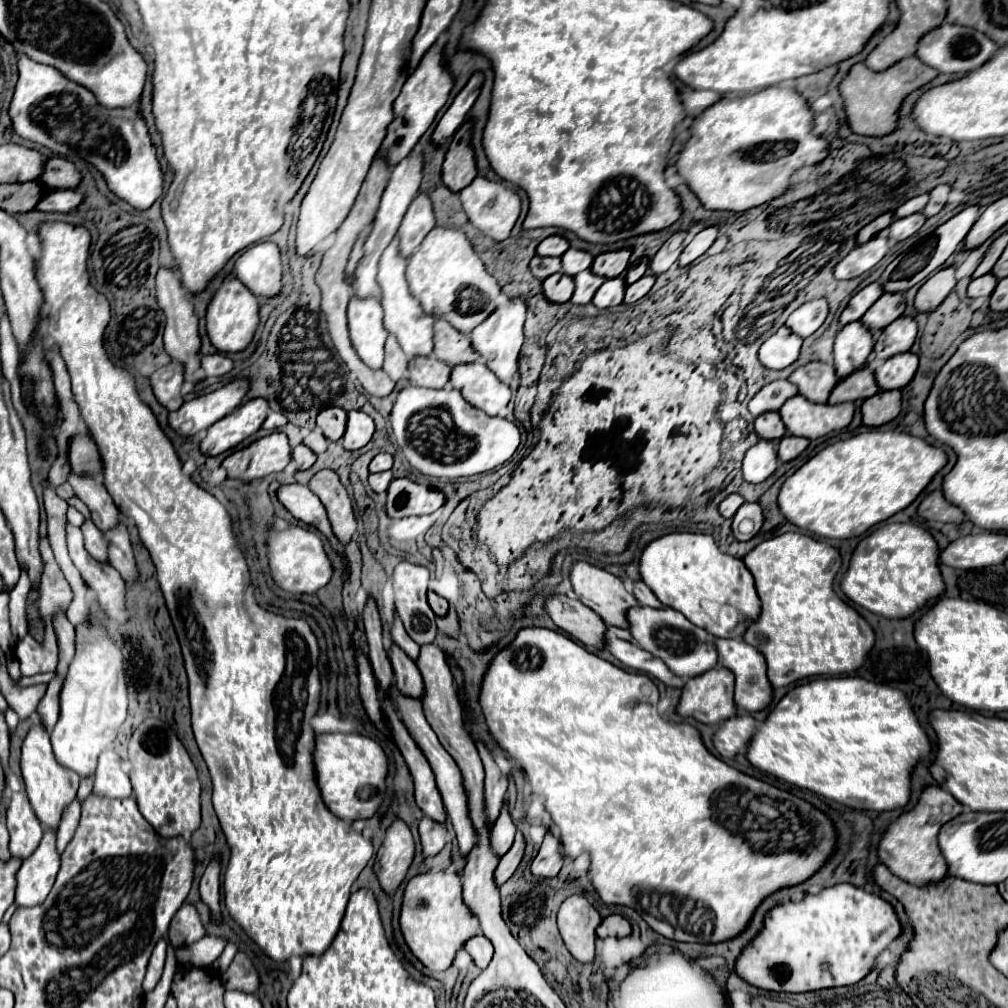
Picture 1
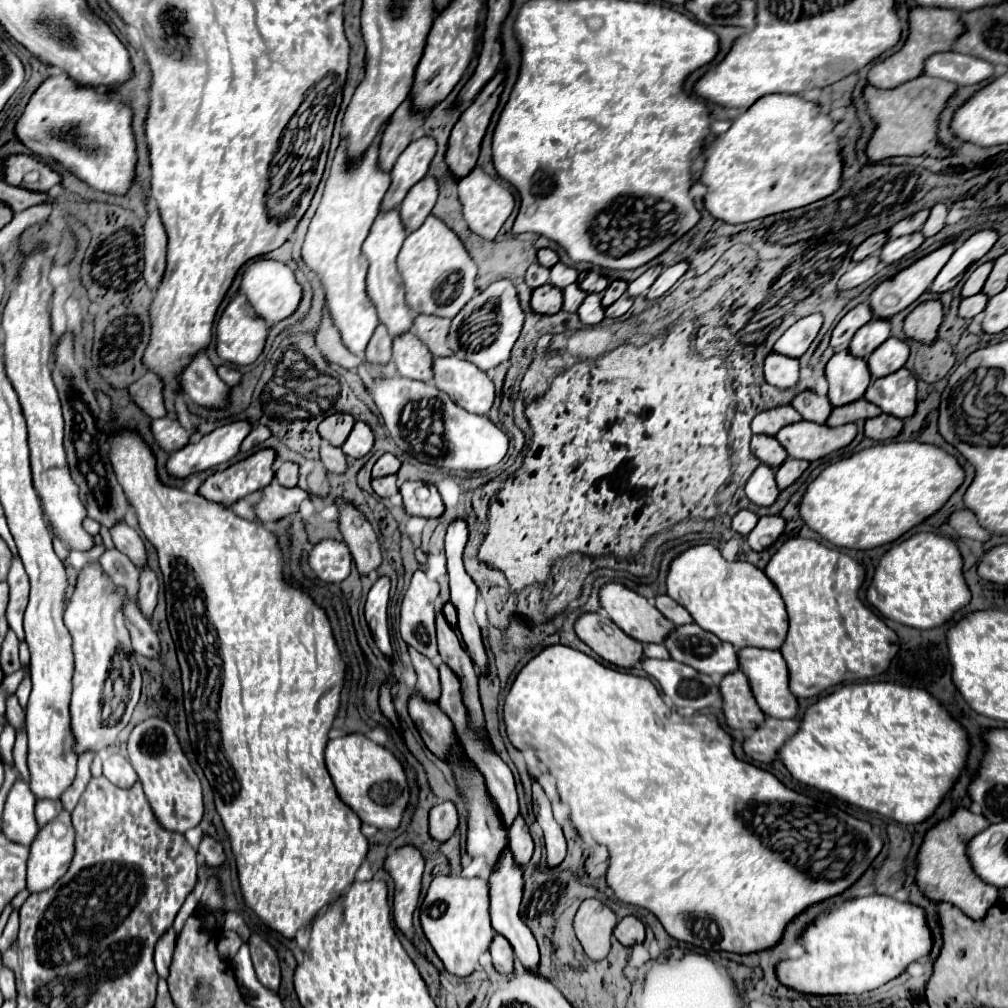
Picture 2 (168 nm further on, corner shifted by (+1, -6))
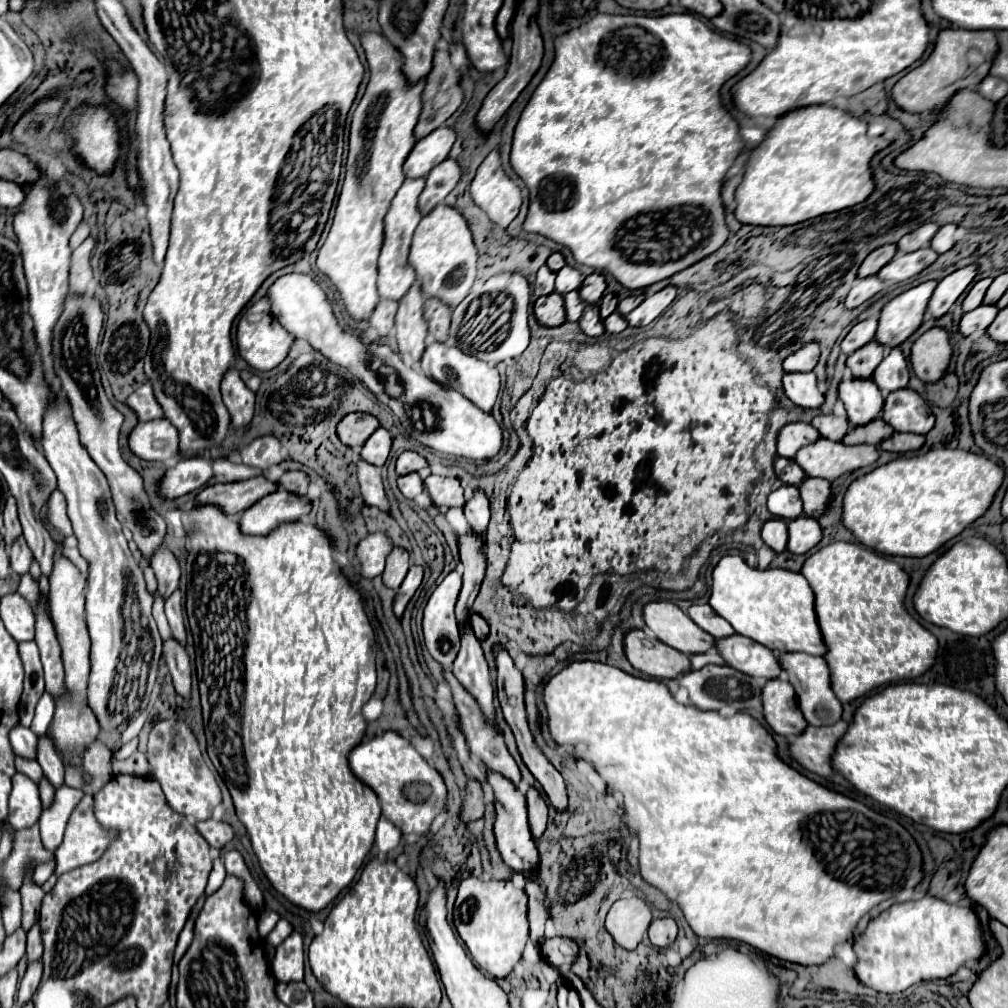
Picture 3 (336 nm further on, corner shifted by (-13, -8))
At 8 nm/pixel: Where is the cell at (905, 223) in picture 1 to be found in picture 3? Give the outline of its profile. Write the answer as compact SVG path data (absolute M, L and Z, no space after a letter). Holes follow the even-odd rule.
M922 247L922 249L918 249L914 253L906 253L906 255L896 253L894 259L878 271L878 277L884 281L890 281L890 283L906 281L912 275L926 269L930 263L934 263L936 257L938 257L938 253L932 247Z

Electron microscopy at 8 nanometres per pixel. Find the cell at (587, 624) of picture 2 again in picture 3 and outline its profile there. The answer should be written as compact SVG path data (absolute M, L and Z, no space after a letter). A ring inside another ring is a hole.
M630 629L624 635L624 655L634 669L658 679L674 679L690 669L686 655L648 637L642 629Z

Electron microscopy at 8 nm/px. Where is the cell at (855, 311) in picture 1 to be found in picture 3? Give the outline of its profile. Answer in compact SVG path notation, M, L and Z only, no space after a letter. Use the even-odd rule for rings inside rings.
M872 315L872 317L868 317L868 319L856 323L856 325L850 329L850 333L844 337L840 349L842 349L846 355L850 355L850 353L854 353L856 349L864 347L866 343L870 343L870 341L874 339L876 327L878 327L878 315Z

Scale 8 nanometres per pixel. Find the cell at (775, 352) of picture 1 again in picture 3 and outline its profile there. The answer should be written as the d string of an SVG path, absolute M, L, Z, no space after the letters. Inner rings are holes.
M784 373L782 377L784 393L790 401L800 407L820 407L824 403L824 395L816 387L816 375L810 373Z

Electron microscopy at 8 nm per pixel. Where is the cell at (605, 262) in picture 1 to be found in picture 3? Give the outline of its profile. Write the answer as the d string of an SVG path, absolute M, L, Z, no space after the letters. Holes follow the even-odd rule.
M592 273L584 279L582 287L580 287L580 297L586 303L598 303L602 299L602 293L606 291L606 281L600 273Z

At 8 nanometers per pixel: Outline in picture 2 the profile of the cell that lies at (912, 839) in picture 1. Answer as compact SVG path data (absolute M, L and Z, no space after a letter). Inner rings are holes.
M960 807L952 813L952 817L938 823L936 827L932 827L926 833L920 853L918 853L920 867L918 867L916 881L918 881L918 887L926 893L926 897L930 897L934 901L952 903L952 905L960 907L972 919L984 919L988 913L988 907L994 907L1000 899L1000 889L984 883L974 873L970 859L966 855L970 839L976 837L980 831L984 831L988 825L990 825L990 821L984 815L976 815L976 813Z

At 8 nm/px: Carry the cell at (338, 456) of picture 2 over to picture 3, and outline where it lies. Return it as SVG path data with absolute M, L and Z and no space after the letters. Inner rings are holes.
M358 461L356 471L358 471L358 485L360 485L364 501L368 505L382 509L382 511L388 511L388 499L386 499L386 493L384 493L380 469L366 463L366 461Z

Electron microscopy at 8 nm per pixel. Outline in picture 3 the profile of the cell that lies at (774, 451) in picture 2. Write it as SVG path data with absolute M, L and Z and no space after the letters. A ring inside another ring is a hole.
M774 457L774 471L778 475L778 479L786 485L798 485L806 473L804 469L796 463L796 461L786 461L786 457Z

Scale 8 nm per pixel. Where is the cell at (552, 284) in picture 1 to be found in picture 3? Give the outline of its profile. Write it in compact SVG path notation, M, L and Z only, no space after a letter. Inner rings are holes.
M550 293L544 297L538 297L534 303L534 315L538 323L546 327L558 327L566 321L566 309L564 309L564 297L560 293Z

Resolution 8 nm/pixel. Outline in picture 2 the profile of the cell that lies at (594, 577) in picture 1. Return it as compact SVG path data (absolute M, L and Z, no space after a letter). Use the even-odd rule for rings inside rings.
M610 583L606 587L602 587L600 591L600 603L602 609L608 613L608 617L628 635L632 635L636 641L642 643L664 643L666 637L676 629L676 625L672 625L658 609L652 601L648 601L646 597L626 589L620 583Z

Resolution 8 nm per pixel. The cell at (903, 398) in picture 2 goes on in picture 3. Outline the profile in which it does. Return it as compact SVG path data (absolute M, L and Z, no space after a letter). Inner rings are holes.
M910 387L898 389L886 397L882 417L894 427L894 431L900 433L926 435L934 427L934 415L930 411L930 405L918 391Z

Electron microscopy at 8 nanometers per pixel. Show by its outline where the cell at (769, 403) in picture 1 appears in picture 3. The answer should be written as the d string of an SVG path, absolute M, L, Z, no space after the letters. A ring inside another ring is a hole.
M796 421L796 423L788 423L778 431L778 455L794 459L796 451L812 441L816 441L820 437L818 429L814 429L810 423L806 421Z

